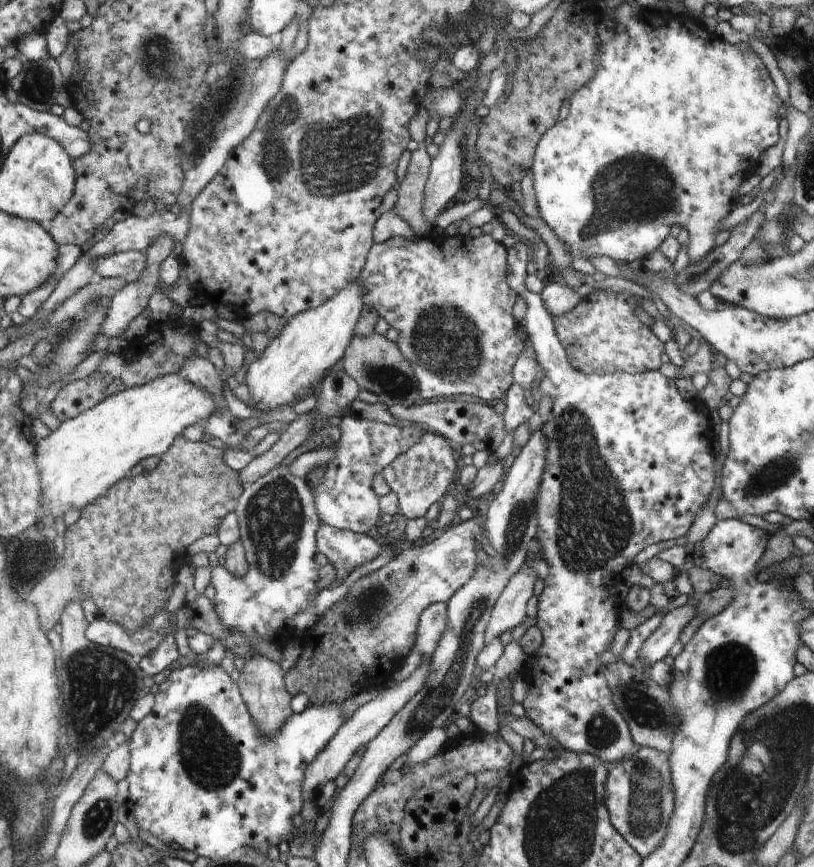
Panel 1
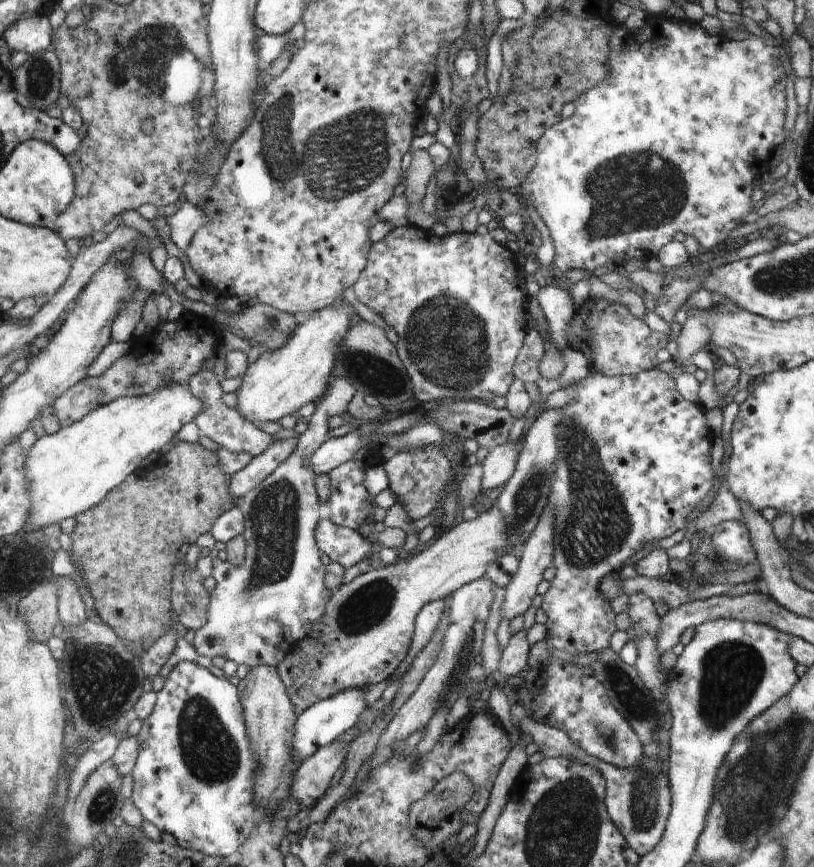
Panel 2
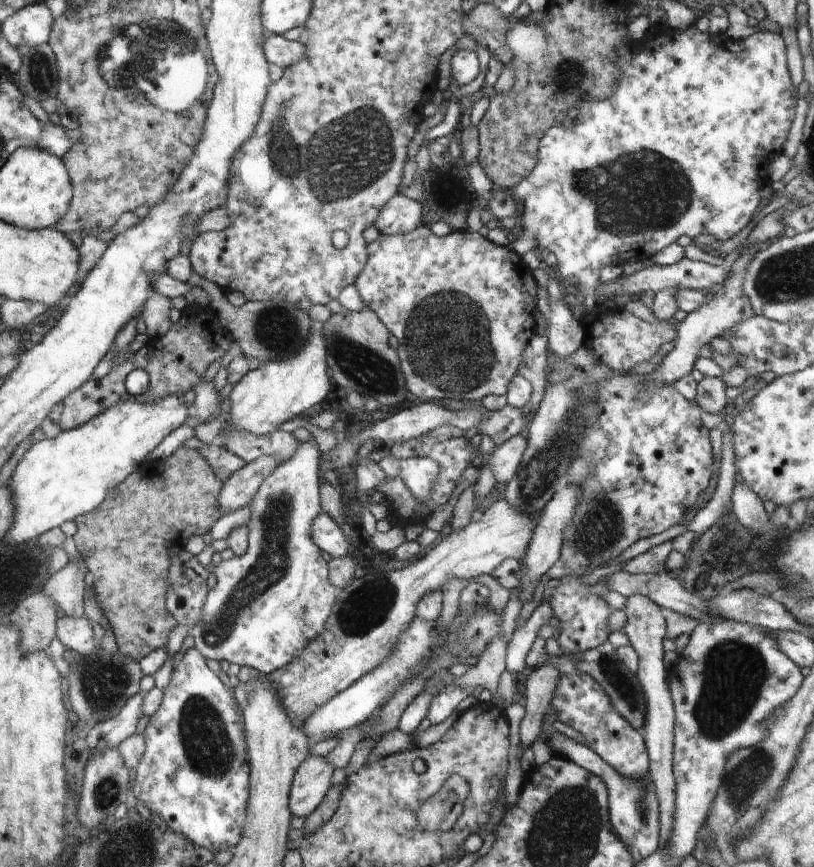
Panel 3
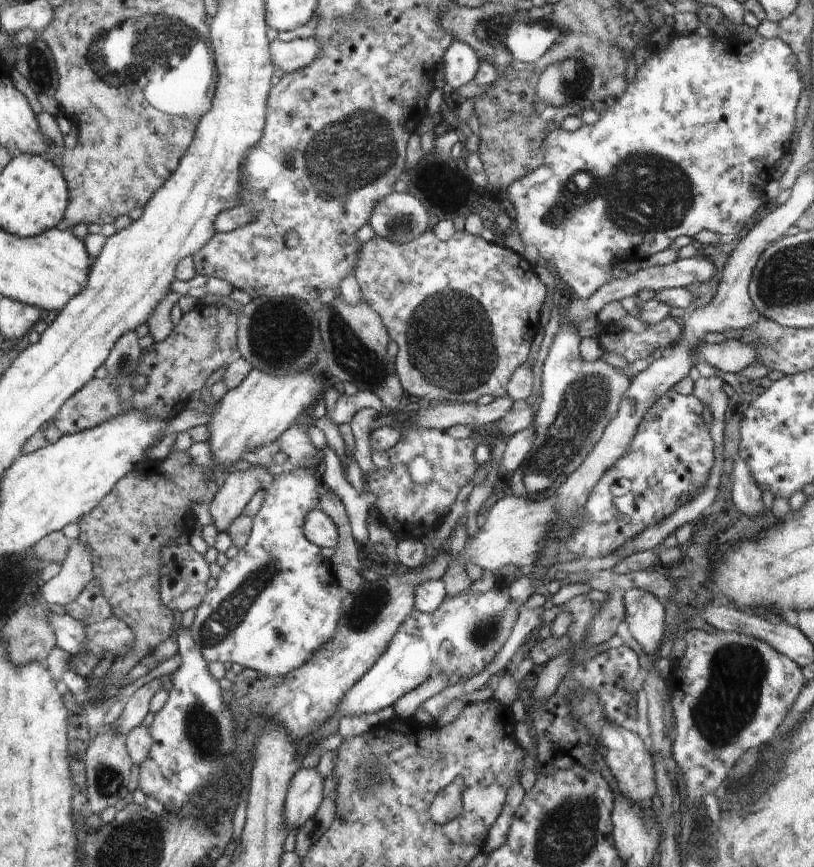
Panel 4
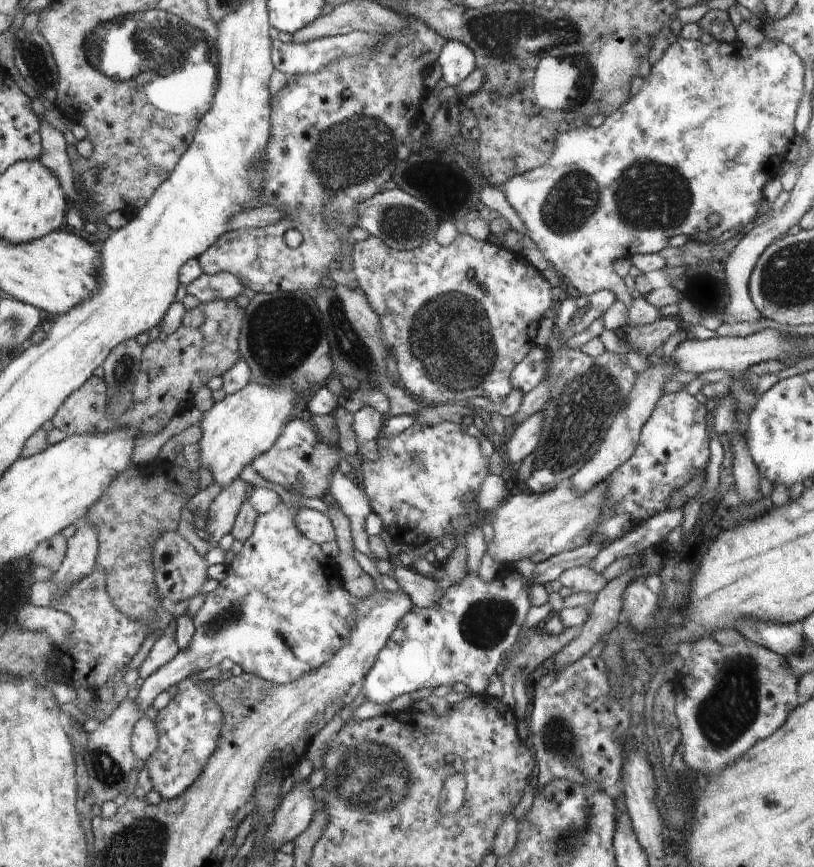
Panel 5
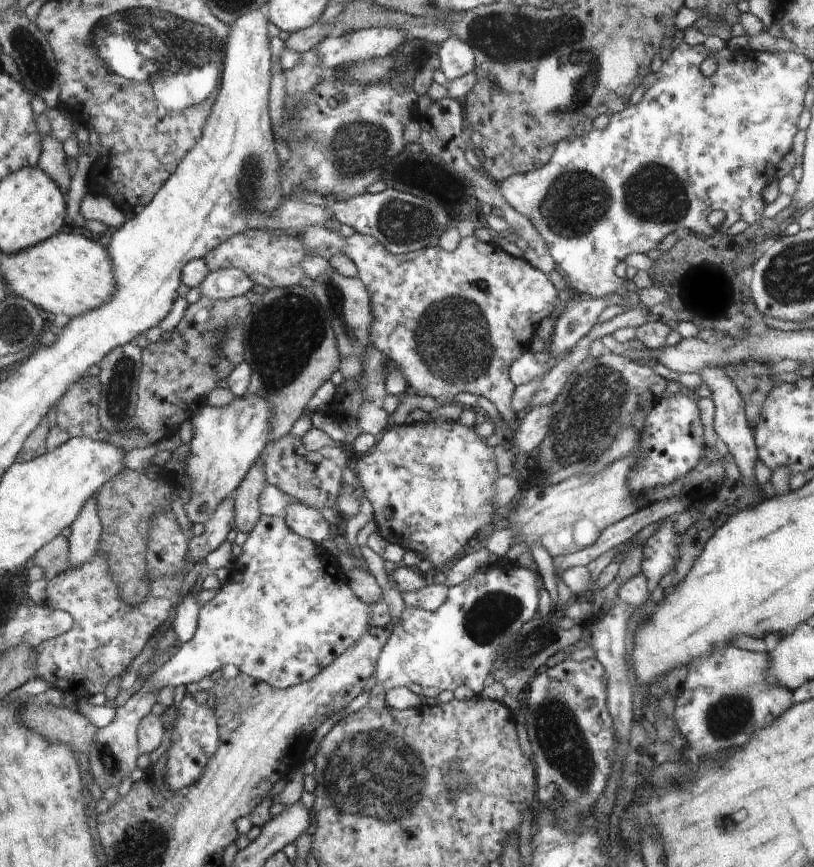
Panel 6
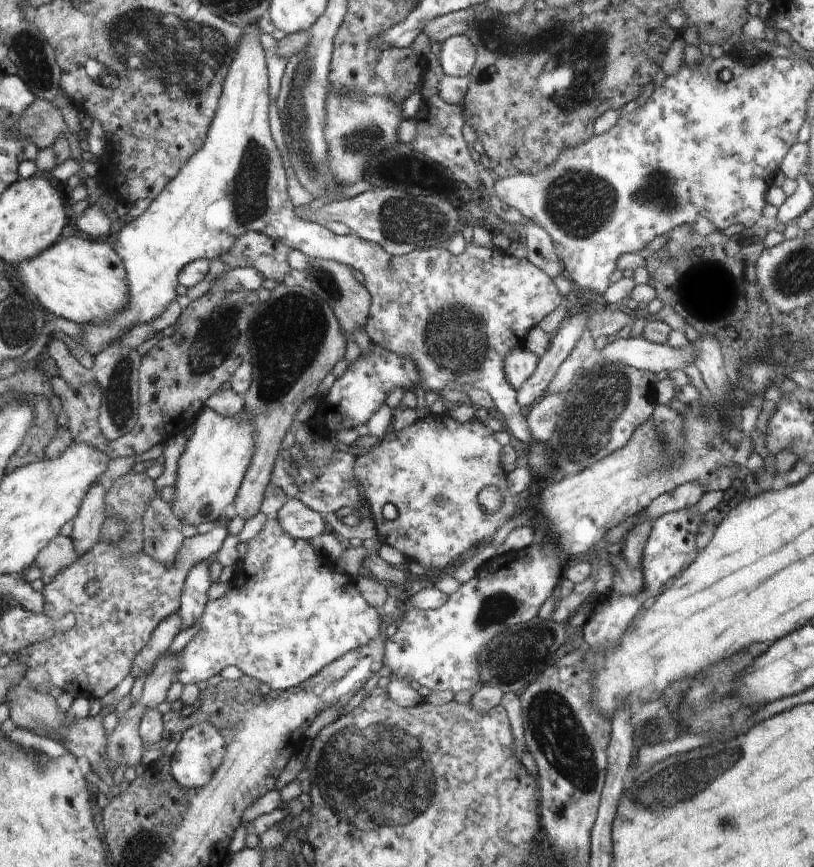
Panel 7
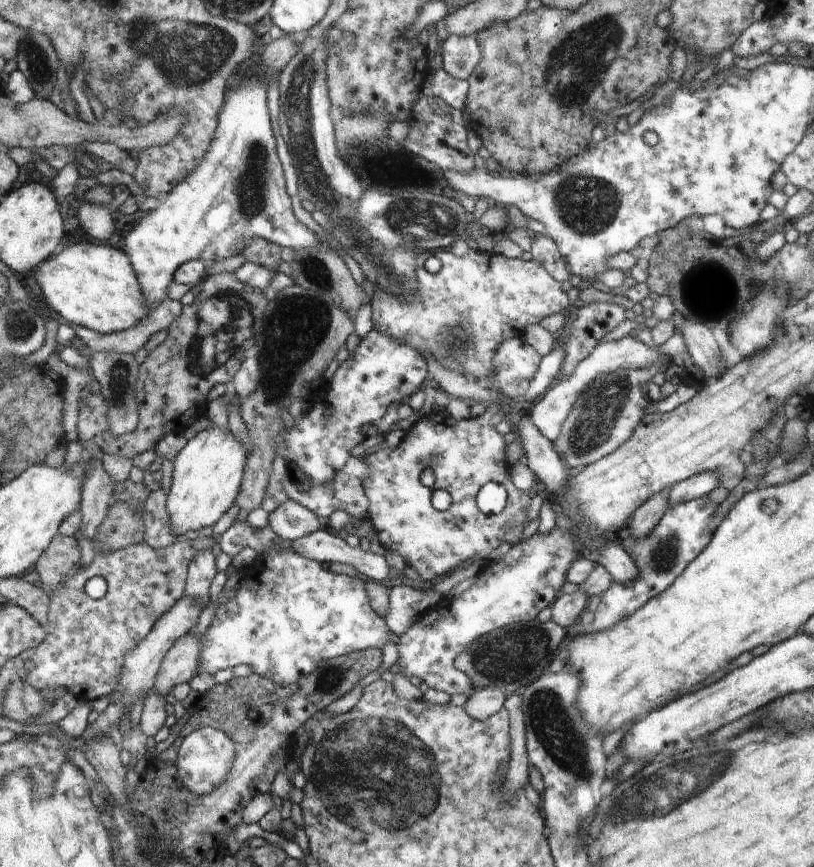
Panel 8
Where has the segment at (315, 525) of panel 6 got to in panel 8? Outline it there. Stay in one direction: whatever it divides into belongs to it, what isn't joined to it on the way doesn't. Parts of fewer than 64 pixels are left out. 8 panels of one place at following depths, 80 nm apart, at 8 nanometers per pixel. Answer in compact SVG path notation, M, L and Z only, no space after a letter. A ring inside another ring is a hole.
M290 498L269 514L267 525L276 535L288 541L308 537L310 533L324 527L323 520L313 511Z

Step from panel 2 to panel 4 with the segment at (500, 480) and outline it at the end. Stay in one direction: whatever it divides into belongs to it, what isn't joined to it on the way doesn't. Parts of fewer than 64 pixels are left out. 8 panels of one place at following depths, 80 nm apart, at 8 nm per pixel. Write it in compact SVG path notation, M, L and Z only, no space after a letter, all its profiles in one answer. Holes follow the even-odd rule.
M532 423L524 430L515 432L507 438L506 448L501 459L501 473L510 476L530 454L536 438Z

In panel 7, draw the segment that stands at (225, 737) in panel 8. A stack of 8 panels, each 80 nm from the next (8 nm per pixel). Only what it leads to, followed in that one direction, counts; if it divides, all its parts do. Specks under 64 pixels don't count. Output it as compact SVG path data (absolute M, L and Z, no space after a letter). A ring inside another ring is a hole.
M210 721L195 724L183 733L173 754L170 772L182 787L201 789L212 780L216 770L222 764L226 748L225 739Z

